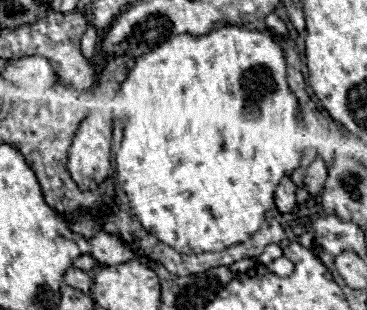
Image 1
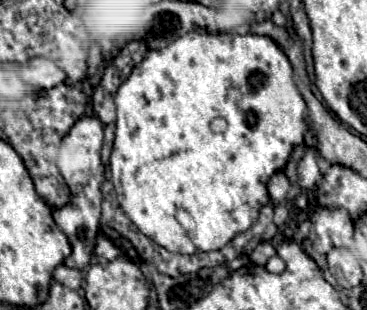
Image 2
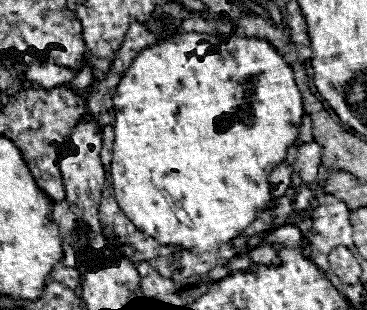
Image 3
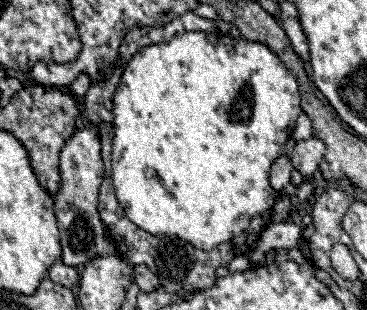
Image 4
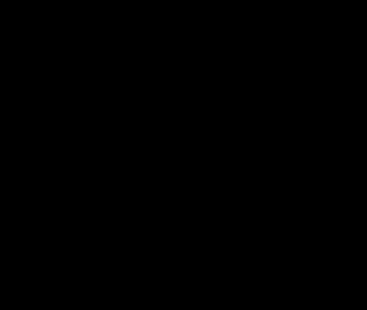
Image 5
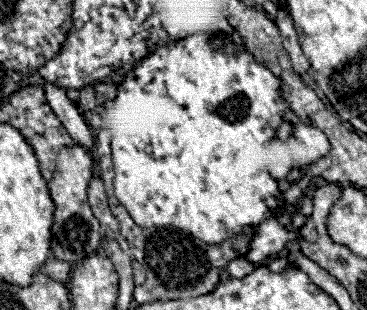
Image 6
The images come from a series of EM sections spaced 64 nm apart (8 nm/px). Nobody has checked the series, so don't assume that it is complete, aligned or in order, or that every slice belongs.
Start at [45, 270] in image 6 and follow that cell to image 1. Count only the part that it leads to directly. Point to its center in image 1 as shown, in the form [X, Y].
[79, 280]

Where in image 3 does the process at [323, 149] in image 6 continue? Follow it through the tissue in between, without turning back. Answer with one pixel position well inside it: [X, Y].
[307, 164]

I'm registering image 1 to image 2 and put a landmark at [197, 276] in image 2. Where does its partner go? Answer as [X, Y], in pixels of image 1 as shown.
[204, 277]

